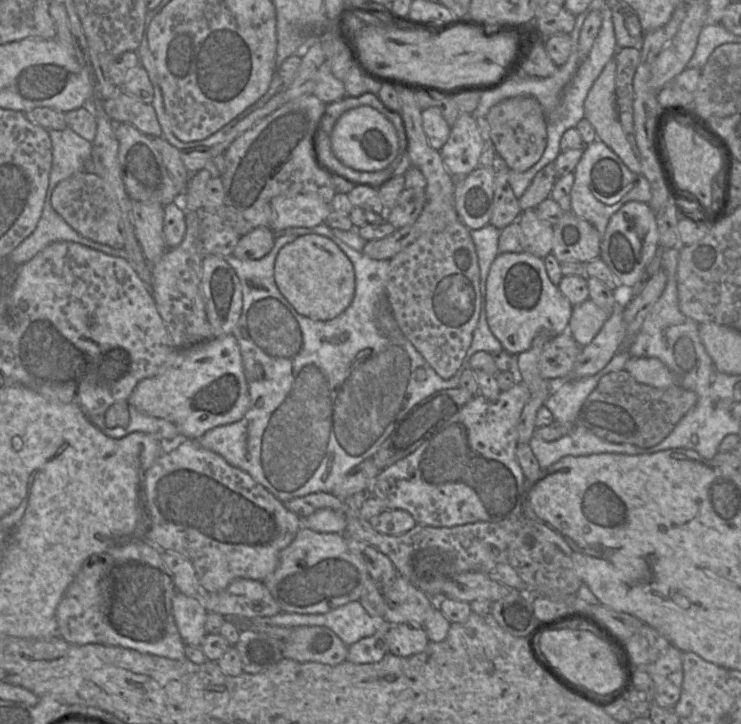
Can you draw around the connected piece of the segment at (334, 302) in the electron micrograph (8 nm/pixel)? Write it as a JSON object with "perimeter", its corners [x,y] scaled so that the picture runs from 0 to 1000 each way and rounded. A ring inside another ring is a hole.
{"perimeter":[[[412,325],[385,338],[370,366],[371,391],[394,424],[421,442],[448,442],[474,420],[479,405],[478,370],[466,349],[445,330]]]}

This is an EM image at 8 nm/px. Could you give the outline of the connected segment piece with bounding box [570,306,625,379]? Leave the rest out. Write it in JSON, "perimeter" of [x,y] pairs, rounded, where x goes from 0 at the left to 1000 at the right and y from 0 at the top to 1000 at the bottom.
{"perimeter":[[[834,423],[825,430],[802,468],[785,479],[769,519],[772,523],[802,519],[835,488],[835,478],[843,465],[841,427]]]}

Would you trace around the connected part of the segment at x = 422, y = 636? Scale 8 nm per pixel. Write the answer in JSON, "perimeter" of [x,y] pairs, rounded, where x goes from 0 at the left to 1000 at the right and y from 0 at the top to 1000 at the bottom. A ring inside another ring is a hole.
{"perimeter":[[[551,862],[530,863],[521,876],[525,902],[538,907],[552,907],[564,903],[579,888],[571,866],[557,866]]]}

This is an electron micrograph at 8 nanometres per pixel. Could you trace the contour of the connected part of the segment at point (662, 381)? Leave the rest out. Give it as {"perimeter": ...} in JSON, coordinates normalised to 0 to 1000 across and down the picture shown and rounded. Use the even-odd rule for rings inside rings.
{"perimeter":[[[850,493],[841,511],[860,528],[883,536],[918,532],[914,519],[887,494]]]}

